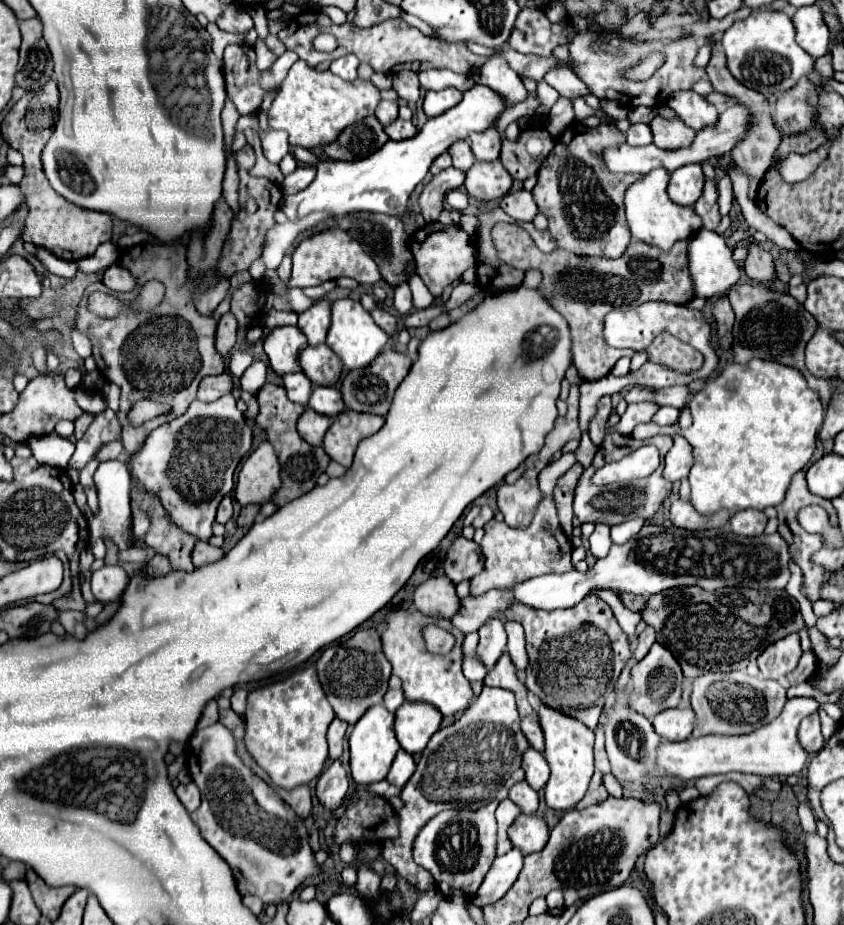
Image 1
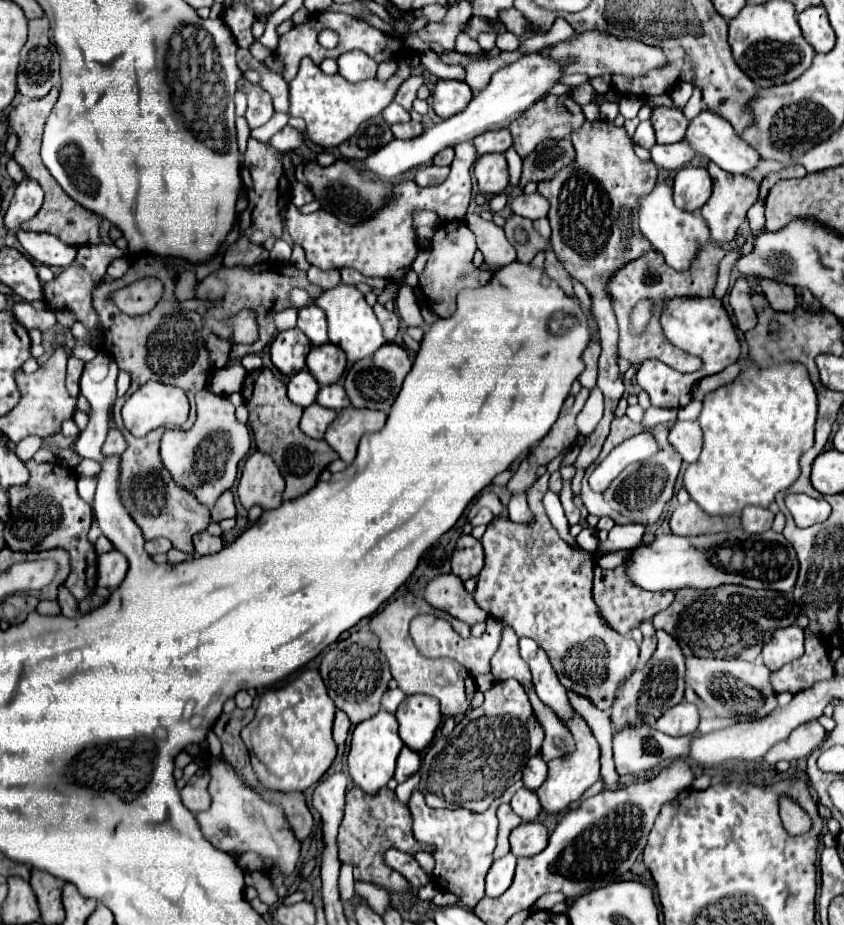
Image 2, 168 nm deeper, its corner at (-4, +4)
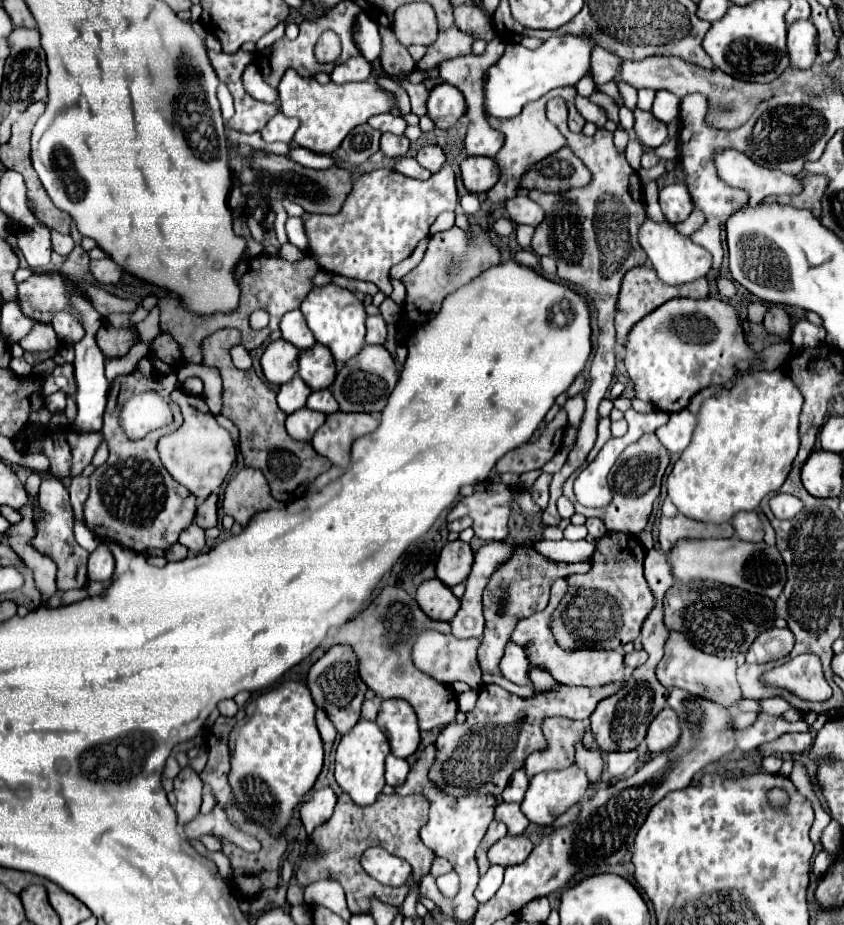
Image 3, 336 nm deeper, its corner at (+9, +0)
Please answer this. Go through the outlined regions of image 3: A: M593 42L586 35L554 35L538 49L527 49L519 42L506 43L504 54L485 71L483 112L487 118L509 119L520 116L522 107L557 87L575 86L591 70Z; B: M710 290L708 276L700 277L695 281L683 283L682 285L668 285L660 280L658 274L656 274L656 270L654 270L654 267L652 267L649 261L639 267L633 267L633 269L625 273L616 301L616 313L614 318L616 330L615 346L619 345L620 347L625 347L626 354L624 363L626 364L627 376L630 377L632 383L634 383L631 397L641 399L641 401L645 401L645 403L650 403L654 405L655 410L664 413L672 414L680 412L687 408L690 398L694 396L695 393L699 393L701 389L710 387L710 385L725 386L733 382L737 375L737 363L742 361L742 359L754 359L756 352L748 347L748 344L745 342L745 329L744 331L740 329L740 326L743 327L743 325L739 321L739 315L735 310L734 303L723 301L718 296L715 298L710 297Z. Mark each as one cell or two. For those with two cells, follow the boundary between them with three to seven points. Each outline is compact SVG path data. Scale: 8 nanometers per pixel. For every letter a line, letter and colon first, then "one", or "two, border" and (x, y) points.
A: one
B: two, border (709, 296), (674, 297), (660, 304), (629, 331), (625, 348)

